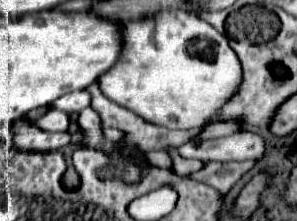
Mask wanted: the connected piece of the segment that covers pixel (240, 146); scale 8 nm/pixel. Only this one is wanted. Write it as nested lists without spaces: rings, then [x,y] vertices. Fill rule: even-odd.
[[[240,131],[230,137],[202,141],[194,145],[194,141],[188,141],[178,149],[178,153],[186,159],[200,159],[204,163],[208,161],[262,161],[266,147],[264,139],[250,131]]]

